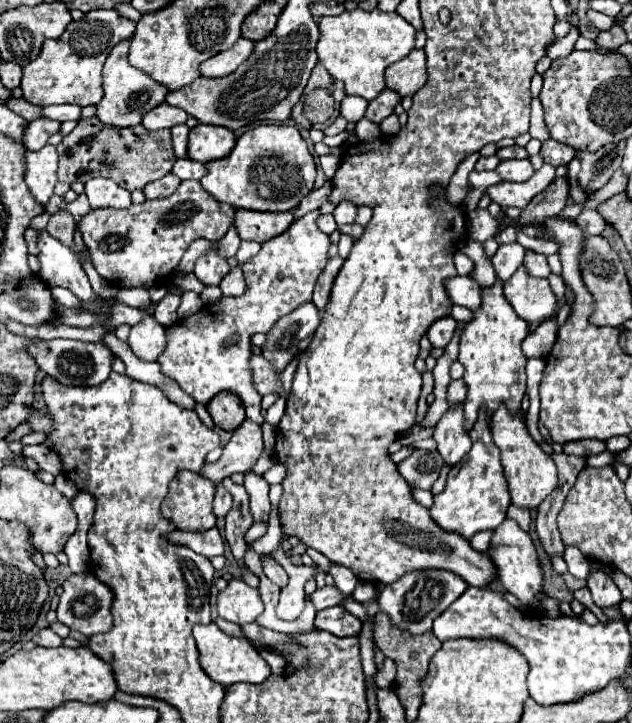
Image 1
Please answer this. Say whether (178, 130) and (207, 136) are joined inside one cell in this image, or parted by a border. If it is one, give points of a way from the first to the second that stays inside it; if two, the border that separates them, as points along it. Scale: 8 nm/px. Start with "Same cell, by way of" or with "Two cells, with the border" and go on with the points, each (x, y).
Two cells, with the border (190, 158), (188, 154), (188, 144), (189, 133), (191, 129)

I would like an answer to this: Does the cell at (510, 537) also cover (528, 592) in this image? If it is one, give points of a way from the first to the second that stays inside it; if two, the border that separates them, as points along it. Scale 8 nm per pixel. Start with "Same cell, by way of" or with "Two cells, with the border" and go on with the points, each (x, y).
Same cell, by way of (526, 548), (525, 590)

